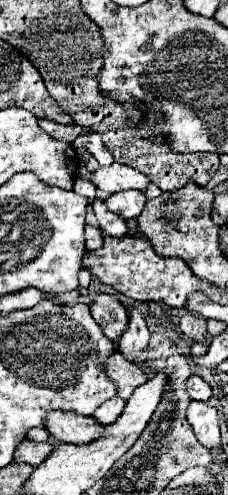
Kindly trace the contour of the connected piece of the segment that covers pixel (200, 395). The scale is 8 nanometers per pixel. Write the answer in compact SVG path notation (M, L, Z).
M192 375L188 379L186 391L188 391L190 399L194 399L194 401L208 401L212 397L212 387L200 375Z

